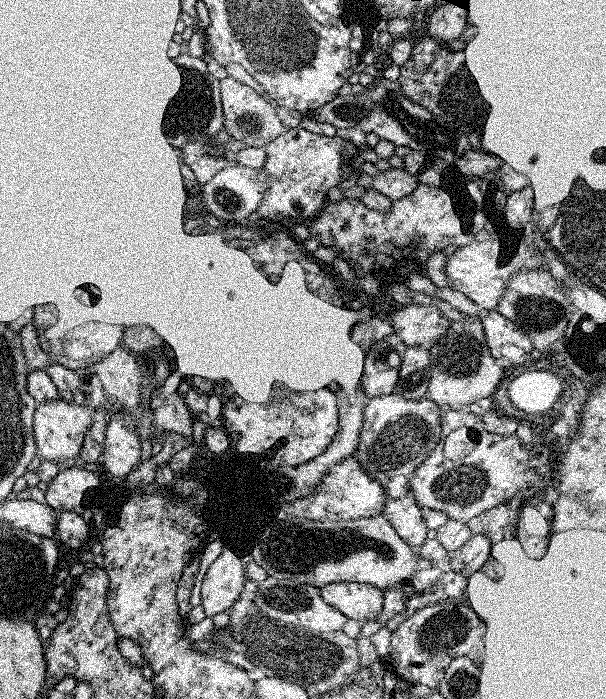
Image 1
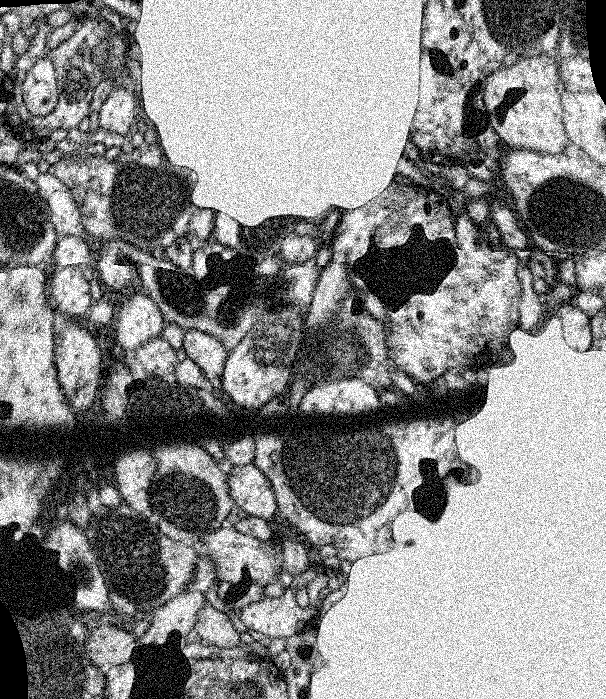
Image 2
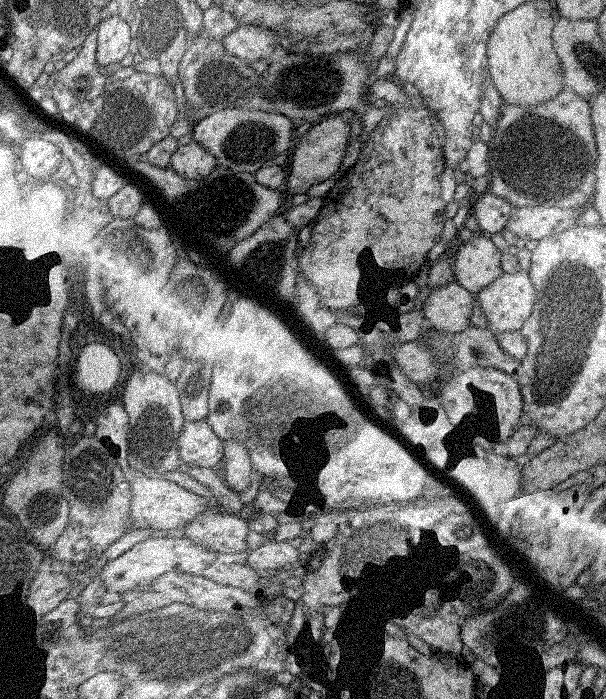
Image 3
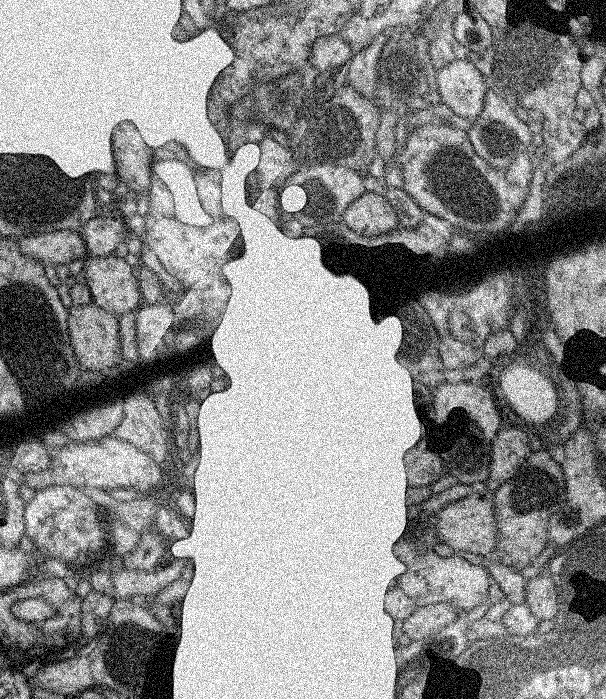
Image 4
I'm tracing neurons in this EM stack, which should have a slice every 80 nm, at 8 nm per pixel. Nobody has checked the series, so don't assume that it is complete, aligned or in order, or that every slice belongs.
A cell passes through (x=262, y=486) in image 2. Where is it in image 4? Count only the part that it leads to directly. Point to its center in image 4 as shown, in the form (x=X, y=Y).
(x=416, y=465)

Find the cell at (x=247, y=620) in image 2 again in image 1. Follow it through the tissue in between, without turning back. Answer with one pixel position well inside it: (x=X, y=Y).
(x=394, y=183)

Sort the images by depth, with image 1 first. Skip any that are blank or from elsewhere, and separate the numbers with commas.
1, 4, 3, 2

